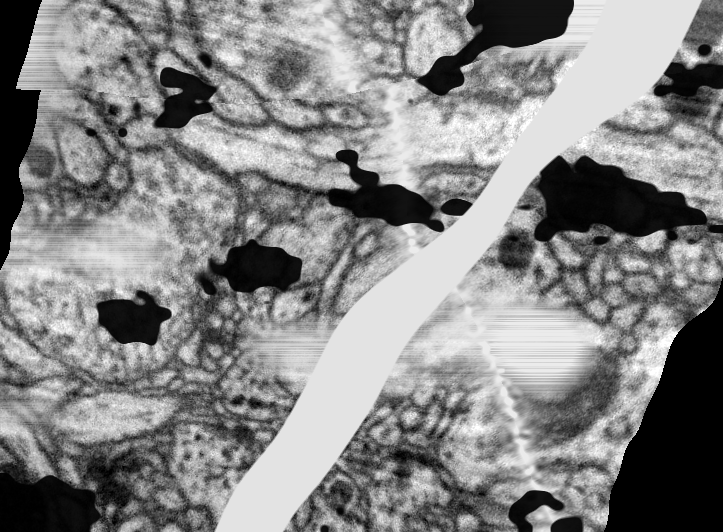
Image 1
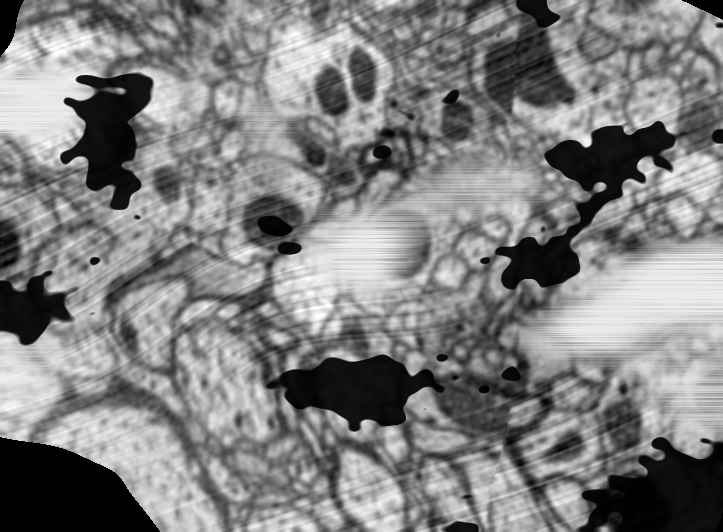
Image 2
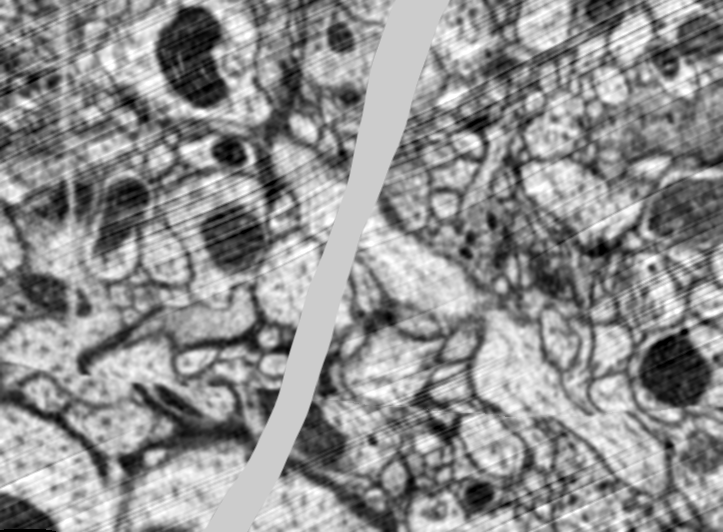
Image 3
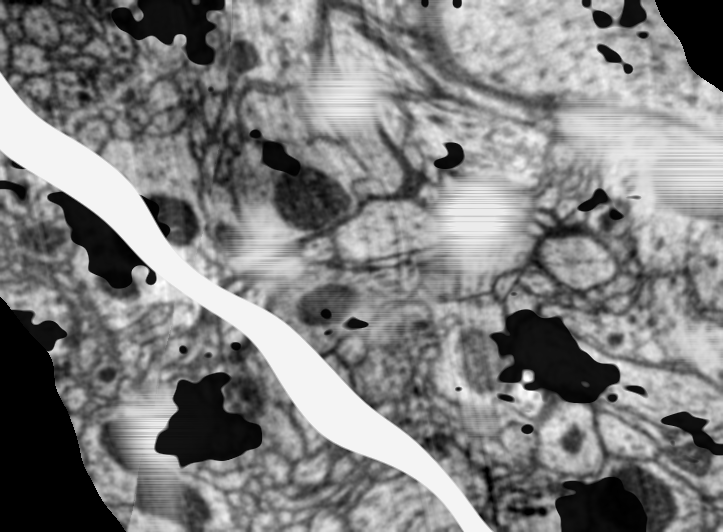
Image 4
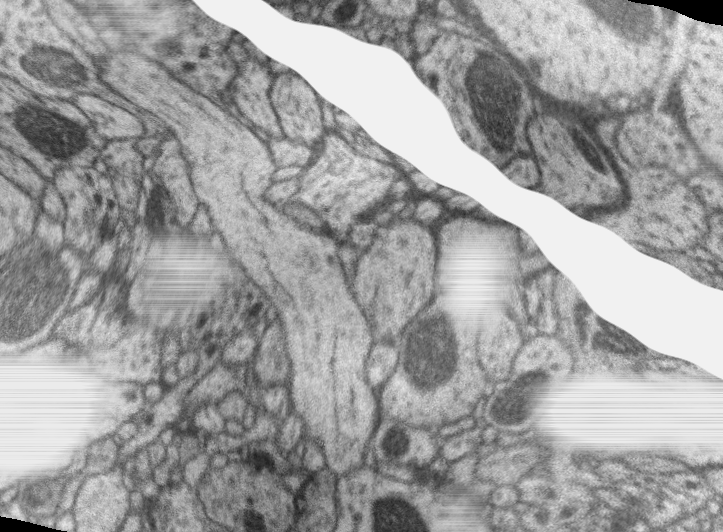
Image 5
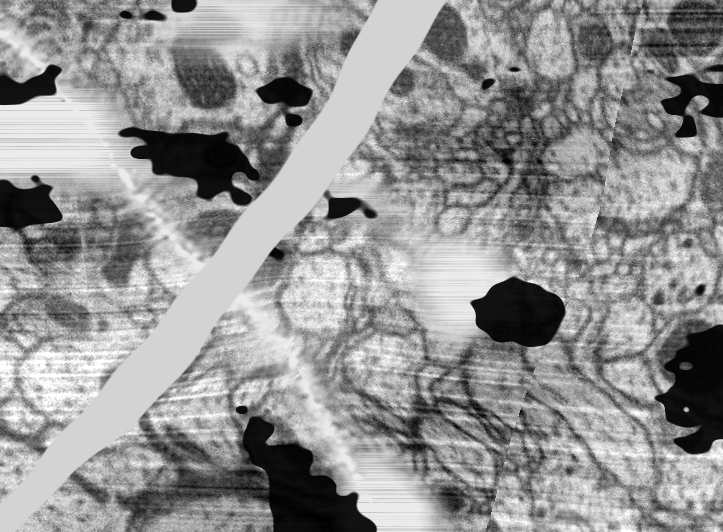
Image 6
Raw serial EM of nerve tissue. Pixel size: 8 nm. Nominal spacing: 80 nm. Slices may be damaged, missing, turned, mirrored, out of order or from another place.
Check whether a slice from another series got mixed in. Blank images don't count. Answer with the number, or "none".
1

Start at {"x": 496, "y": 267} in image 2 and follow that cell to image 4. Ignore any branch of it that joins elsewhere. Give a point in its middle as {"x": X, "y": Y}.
{"x": 313, "y": 474}

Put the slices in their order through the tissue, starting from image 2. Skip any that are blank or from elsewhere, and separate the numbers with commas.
2, 4, 6, 3, 5

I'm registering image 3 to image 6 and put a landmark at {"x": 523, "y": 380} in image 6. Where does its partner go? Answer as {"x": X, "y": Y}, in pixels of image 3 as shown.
{"x": 534, "y": 367}

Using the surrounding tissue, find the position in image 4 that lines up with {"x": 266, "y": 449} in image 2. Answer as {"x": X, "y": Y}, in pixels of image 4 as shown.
{"x": 551, "y": 173}

